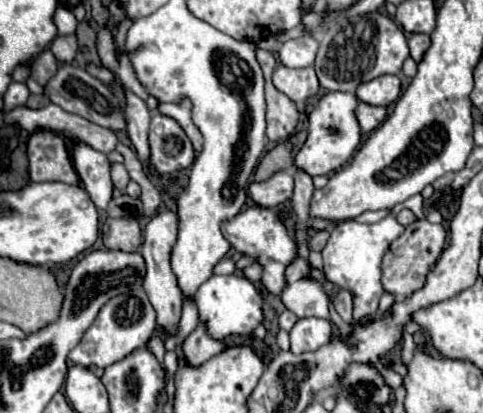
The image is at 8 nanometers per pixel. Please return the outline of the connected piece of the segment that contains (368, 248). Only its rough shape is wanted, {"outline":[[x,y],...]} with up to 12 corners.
{"outline":[[394,215],[340,221],[322,249],[326,277],[354,293],[354,319],[378,313]]}

